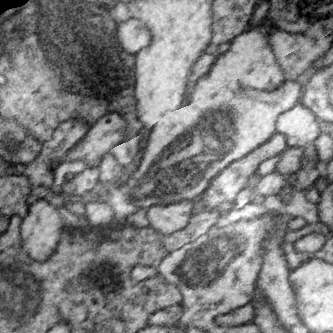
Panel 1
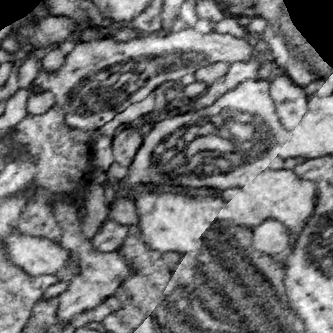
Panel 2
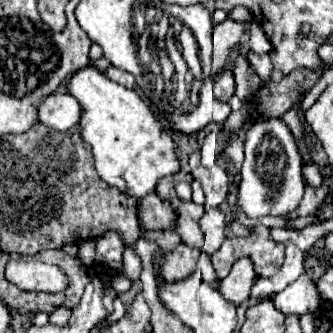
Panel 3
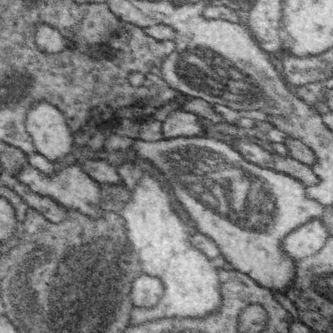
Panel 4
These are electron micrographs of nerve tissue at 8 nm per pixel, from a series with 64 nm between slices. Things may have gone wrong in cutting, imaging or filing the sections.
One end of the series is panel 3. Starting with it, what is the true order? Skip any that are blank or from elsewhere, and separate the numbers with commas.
3, 2, 4, 1

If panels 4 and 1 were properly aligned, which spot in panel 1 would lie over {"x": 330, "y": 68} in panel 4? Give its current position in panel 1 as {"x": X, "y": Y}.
{"x": 329, "y": 239}

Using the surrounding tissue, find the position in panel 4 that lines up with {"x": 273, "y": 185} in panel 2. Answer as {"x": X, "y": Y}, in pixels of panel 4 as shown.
{"x": 191, "y": 261}

